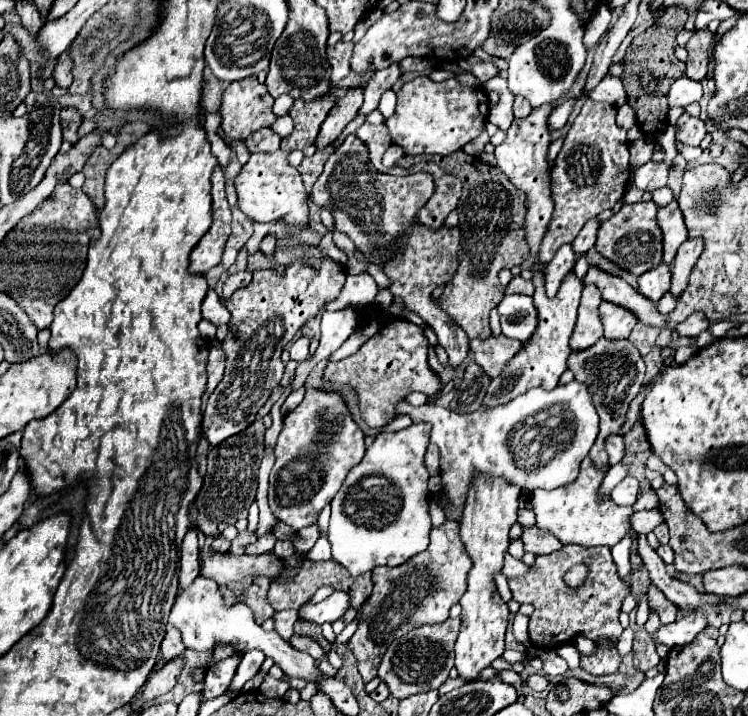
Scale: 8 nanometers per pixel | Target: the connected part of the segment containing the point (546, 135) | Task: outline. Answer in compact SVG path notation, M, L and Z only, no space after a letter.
M544 105L534 109L526 119L518 119L506 131L506 139L502 145L494 149L494 157L498 167L506 173L506 177L528 195L528 213L526 213L526 241L530 245L530 255L536 257L540 249L540 241L546 233L546 225L552 217L554 203L550 199L550 167L546 163L546 153L550 145L550 131L546 121L552 113L552 105Z

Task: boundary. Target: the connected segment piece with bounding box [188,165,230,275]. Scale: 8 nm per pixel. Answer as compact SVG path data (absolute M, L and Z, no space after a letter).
M216 165L212 173L212 225L190 253L188 271L194 275L204 275L220 263L226 239L230 235L230 207L226 203L224 185L224 171L220 165Z

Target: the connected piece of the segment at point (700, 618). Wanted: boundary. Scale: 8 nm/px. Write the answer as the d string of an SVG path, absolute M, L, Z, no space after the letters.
M692 611L686 617L664 625L656 631L656 637L660 643L668 645L668 647L676 647L676 645L688 645L690 641L694 641L694 637L708 625L706 613L704 611Z

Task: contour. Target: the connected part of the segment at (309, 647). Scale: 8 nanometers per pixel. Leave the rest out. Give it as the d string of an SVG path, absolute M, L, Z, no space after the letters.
M292 635L292 637L290 637L290 645L292 645L294 649L298 649L298 651L304 651L304 653L312 655L316 661L322 661L322 659L324 659L324 651L322 651L322 647L320 647L314 639L310 639L310 637Z

